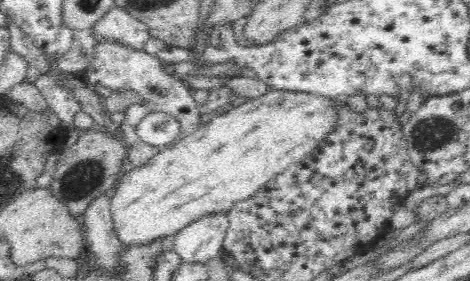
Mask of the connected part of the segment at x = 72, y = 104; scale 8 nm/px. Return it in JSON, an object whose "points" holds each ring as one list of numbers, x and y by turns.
{"points":[[47,73,40,75,34,84,40,90,40,94,46,98,49,108,54,111,56,117,60,118,65,129,64,133,67,134,74,128,73,117,78,111,82,111,82,104,72,96,71,92,54,83,54,79]]}

